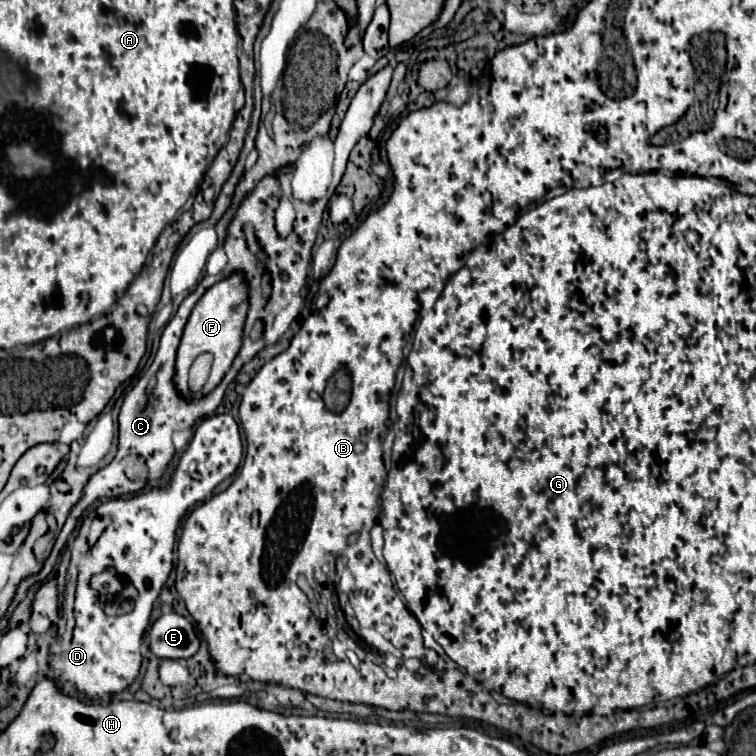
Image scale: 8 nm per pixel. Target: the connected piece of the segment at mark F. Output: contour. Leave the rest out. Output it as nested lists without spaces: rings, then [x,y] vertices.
[[[232,272],[224,280],[216,282],[196,302],[196,306],[188,318],[188,324],[184,328],[184,336],[182,336],[182,342],[178,348],[178,356],[176,356],[176,386],[186,398],[190,398],[188,370],[200,352],[212,352],[214,354],[210,378],[204,384],[202,394],[208,394],[222,380],[222,376],[228,372],[232,360],[236,358],[236,354],[242,346],[242,330],[244,330],[246,314],[248,314],[248,282],[244,280],[244,276],[240,276],[240,272]]]

